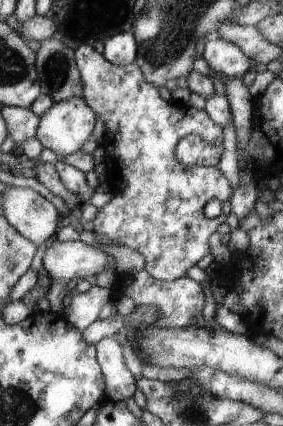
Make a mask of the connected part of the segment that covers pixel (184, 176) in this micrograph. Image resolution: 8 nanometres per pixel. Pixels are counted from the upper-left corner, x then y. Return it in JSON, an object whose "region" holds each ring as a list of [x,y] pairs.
{"region":[[[80,45],[74,51],[83,84],[81,97],[105,123],[105,136],[102,140],[107,164],[105,181],[113,195],[109,204],[99,208],[100,211],[93,220],[94,232],[140,252],[145,258],[145,271],[155,279],[170,282],[183,277],[190,267],[208,254],[208,238],[227,219],[222,214],[213,219],[207,218],[203,213],[204,206],[212,198],[217,198],[222,203],[229,200],[233,191],[217,167],[186,166],[177,159],[175,148],[190,133],[200,135],[207,143],[220,145],[223,142],[222,127],[204,109],[162,99],[158,87],[144,80],[141,68],[136,63],[113,65],[91,45]]]}

